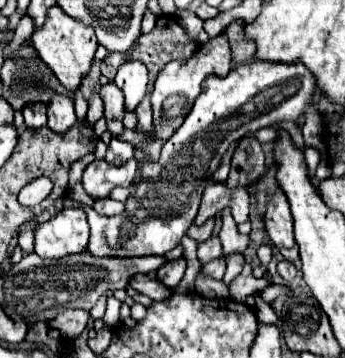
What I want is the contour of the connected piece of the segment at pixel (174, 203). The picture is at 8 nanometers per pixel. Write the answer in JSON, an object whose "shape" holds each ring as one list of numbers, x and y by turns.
{"shape":[[253,60,253,62,231,68,231,72,225,78,215,76,215,74,207,76,207,80,203,80,201,94,197,96,191,112,187,114,185,122,175,130,175,136,171,136,171,140,167,140,167,144,161,150,159,160,155,164,147,162,141,166,143,180,137,184,137,188,127,198,123,214,111,216,111,218,99,216,93,210,93,206,87,206,71,196,65,196,63,206,81,206,83,212,87,214,87,220,91,226,91,238,89,238,87,250,95,256,149,256,149,254,163,256,165,252,173,250,179,244,179,240,185,236,187,228,191,226,191,222,197,214,201,194,203,194,205,186,209,184,209,176,219,168,223,154,247,132,257,132,259,128,273,126,275,122,283,122,283,120,291,120,291,122,303,120,301,132,303,132,305,144,319,148,325,158,325,148,321,142,324,133,323,120,315,106,315,90,317,90,315,76,299,60,291,62,291,64]]}

